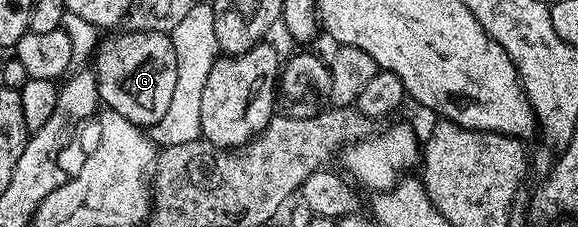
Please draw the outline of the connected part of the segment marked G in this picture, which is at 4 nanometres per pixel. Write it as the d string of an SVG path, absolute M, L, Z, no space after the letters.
M122 32L111 35L116 37L109 38L95 57L93 72L99 84L99 100L134 125L150 127L164 117L173 100L173 87L177 87L177 51L166 33Z

